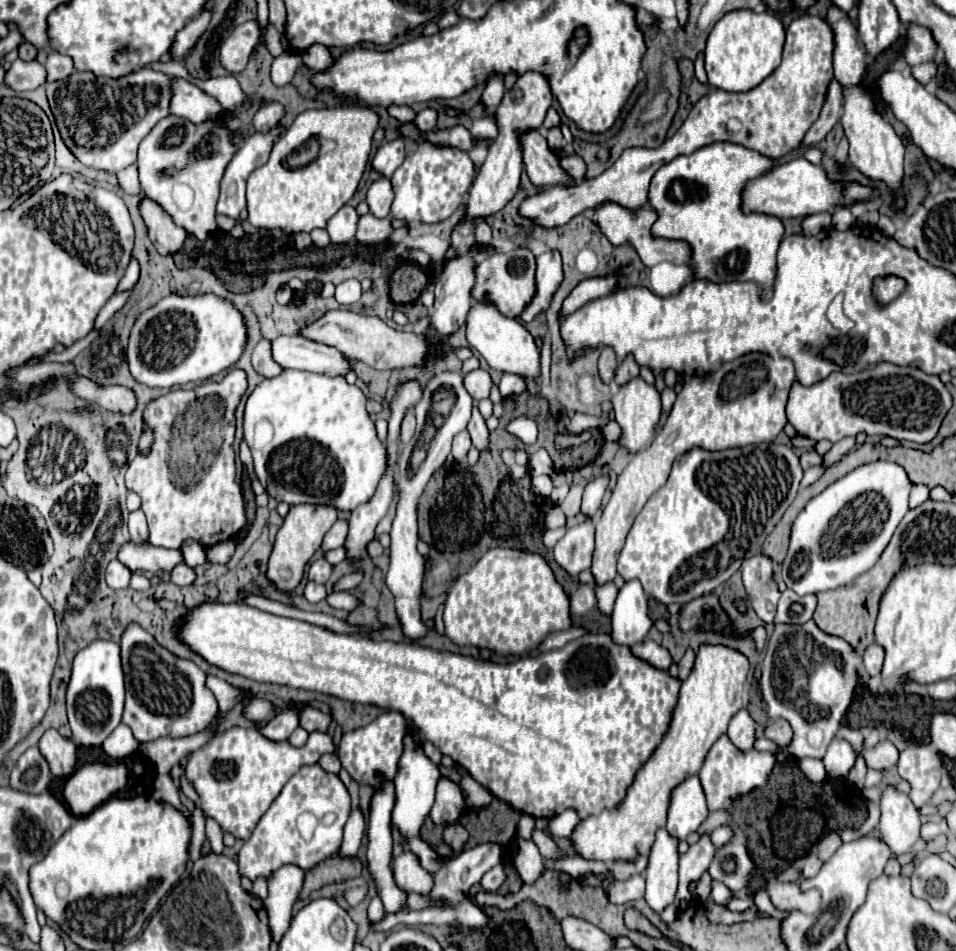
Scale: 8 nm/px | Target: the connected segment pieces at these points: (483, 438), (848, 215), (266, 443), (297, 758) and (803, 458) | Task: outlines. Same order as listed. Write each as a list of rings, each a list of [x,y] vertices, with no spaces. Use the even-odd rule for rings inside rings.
[[[474,405],[474,409],[472,409],[472,419],[470,419],[470,423],[468,423],[468,433],[470,433],[470,437],[472,437],[472,443],[474,443],[474,447],[478,449],[478,451],[488,451],[488,445],[490,445],[490,431],[488,431],[488,427],[486,427],[486,421],[484,421],[484,417],[480,415],[480,411],[478,411],[478,407]]]
[[[838,207],[838,209],[832,213],[832,225],[834,225],[838,231],[846,231],[846,229],[850,229],[854,223],[856,223],[856,217],[852,215],[852,211],[850,211],[848,207]]]
[[[290,371],[264,379],[248,397],[244,411],[244,439],[252,451],[256,477],[266,493],[288,505],[328,505],[336,511],[354,511],[366,503],[388,471],[388,451],[378,439],[366,411],[366,397],[344,377],[326,377],[310,371]]]
[[[230,727],[216,731],[204,747],[190,753],[186,779],[200,797],[204,817],[218,821],[222,831],[232,833],[236,839],[248,839],[260,815],[268,809],[268,803],[280,793],[280,787],[284,787],[302,765],[318,763],[322,753],[332,751],[334,743],[328,733],[310,733],[304,747],[292,747],[288,741],[276,743],[266,739],[256,727]]]
[[[812,449],[812,451],[804,451],[802,455],[800,455],[800,465],[802,465],[802,469],[808,469],[808,467],[812,467],[812,465],[820,465],[820,461],[822,461],[822,457]]]

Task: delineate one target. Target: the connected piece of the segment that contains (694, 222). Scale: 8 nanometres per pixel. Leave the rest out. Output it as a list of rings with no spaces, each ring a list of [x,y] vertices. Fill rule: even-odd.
[[[712,143],[692,155],[672,159],[658,169],[650,185],[648,199],[658,213],[652,235],[688,241],[696,279],[710,279],[714,283],[754,281],[762,287],[762,299],[768,299],[772,295],[776,251],[784,227],[772,215],[744,215],[740,211],[740,191],[746,181],[770,169],[772,159],[736,143]]]

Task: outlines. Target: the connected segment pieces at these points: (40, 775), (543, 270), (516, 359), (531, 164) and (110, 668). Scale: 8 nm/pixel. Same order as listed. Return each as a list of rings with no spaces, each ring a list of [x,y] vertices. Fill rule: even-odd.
[[[28,747],[10,773],[10,787],[24,793],[42,793],[48,789],[50,779],[48,763],[44,763],[38,747]]]
[[[548,251],[536,257],[536,293],[532,301],[524,307],[520,313],[522,321],[532,321],[538,313],[546,311],[550,305],[552,295],[560,287],[564,275],[562,275],[562,261],[558,251]]]
[[[476,303],[466,321],[466,337],[470,347],[474,347],[492,369],[500,373],[514,373],[524,379],[536,381],[540,377],[540,349],[534,343],[530,331],[518,319],[500,315],[490,303]]]
[[[530,129],[520,135],[524,169],[534,185],[572,185],[574,181],[564,175],[558,165],[558,157],[550,151],[546,137],[538,129]]]
[[[96,641],[76,655],[68,683],[66,705],[72,727],[72,741],[78,745],[102,745],[102,741],[116,729],[124,709],[124,675],[120,665],[120,647],[116,643]]]

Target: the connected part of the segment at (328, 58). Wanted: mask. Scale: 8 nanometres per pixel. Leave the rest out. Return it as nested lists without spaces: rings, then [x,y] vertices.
[[[320,43],[310,45],[300,57],[314,71],[322,71],[324,67],[330,67],[332,65],[332,53],[328,51],[328,47],[324,47]]]

